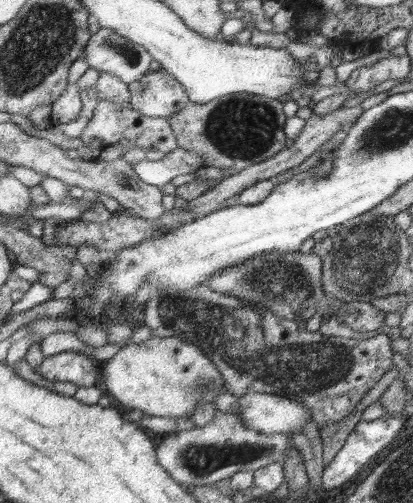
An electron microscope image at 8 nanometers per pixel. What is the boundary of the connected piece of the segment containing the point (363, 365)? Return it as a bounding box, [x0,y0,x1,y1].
[141,283,394,427]

